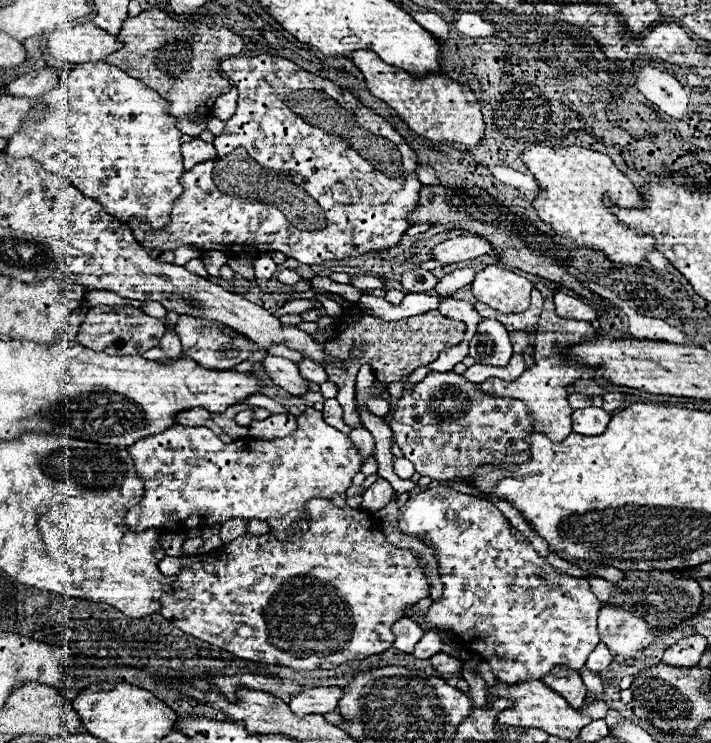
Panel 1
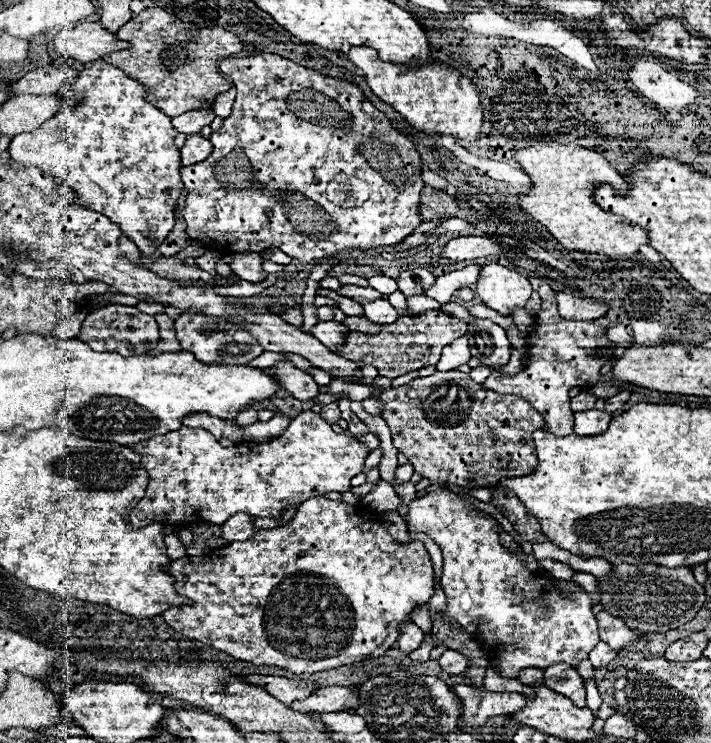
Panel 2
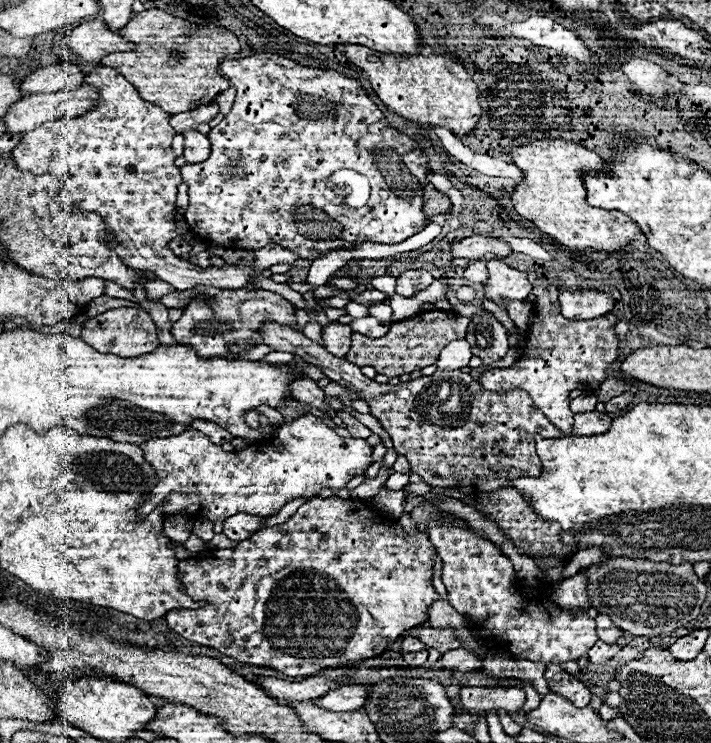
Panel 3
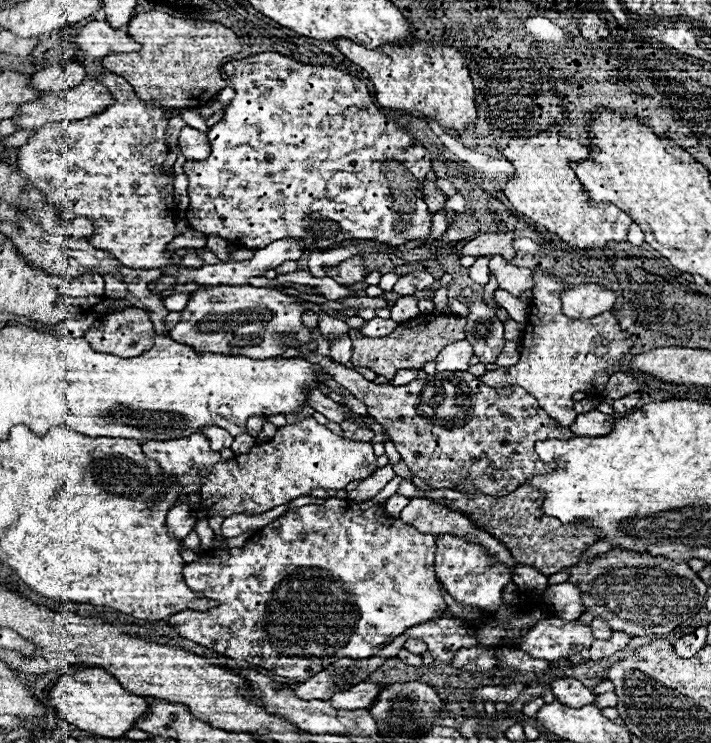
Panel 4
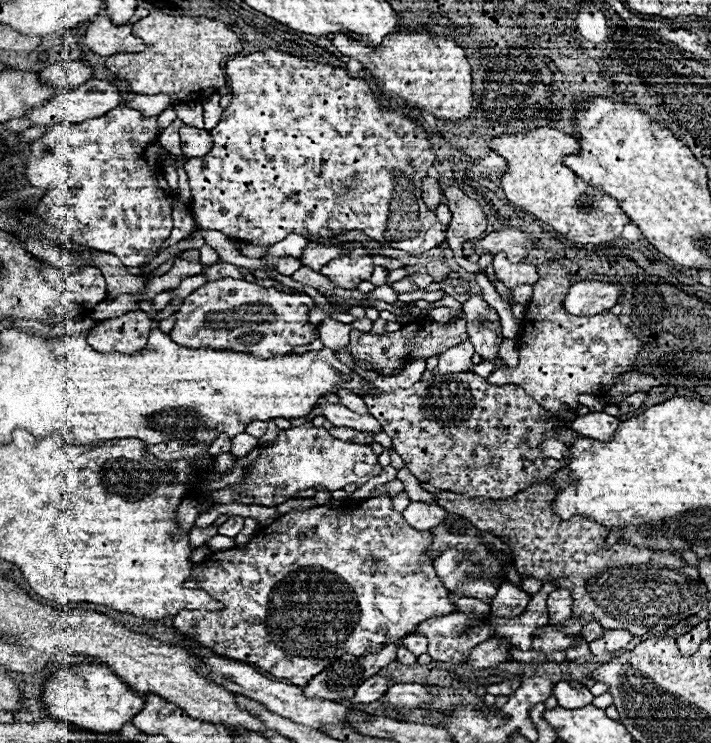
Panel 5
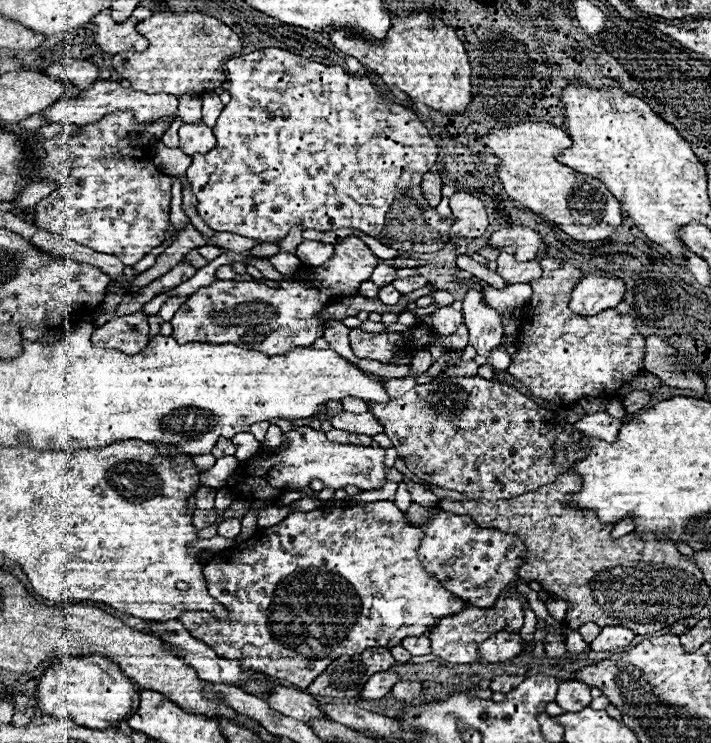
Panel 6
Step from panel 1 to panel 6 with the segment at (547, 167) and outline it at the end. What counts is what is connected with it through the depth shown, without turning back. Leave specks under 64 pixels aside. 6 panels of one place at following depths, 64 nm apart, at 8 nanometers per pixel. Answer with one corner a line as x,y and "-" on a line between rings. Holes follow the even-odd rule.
522,122
514,128
486,134
482,140
502,160
498,178
504,184
506,194
522,206
528,206
540,218
552,222
574,240
606,240
622,224
620,202
608,192
608,188
604,188
604,184
580,176
556,160
560,152
572,146
572,140
564,130
548,122

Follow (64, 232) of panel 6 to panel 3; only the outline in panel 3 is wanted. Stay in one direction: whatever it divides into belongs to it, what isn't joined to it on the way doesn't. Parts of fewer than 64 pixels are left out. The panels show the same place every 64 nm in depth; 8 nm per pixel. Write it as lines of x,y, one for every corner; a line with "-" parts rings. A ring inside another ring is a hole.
96,66
86,74
84,86
98,90
100,98
96,106
82,116
50,120
22,134
12,150
18,168
60,178
60,202
100,214
108,224
108,232
114,234
108,244
116,248
124,264
154,272
176,290
196,286
242,288
246,284
246,272
252,272
252,268
234,264
226,264
224,268
200,268
174,254
166,256
165,247
176,236
176,228
172,228
174,202
178,186
182,184
180,170
174,166
172,138
176,132
168,124
170,116
142,100
136,88
114,68
-
268,244
256,252
256,270
266,270
272,264
292,264
294,260
298,260
298,256
292,256
292,252
284,252
278,244

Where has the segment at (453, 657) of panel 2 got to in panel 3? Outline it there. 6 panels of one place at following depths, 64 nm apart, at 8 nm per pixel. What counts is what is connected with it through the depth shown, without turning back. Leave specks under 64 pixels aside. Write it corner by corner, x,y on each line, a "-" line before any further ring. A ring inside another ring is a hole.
462,648
446,652
440,660
442,660
442,666
446,670
452,670
452,672
476,672
476,670
482,668
476,654
468,652
468,650
462,650

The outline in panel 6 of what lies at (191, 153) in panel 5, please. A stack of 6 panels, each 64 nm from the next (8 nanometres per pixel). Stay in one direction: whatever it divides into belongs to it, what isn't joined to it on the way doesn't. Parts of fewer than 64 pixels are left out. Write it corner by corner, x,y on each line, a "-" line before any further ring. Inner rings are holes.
202,122
200,124
182,124
178,134
179,148
188,156
206,154
216,144
216,138
212,136
212,128
208,130
208,126

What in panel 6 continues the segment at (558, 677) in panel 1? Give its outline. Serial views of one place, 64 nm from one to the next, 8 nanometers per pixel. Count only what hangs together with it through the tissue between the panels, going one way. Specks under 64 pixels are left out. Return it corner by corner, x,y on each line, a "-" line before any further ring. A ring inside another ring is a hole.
566,680
558,686
556,702
566,712
576,712
580,708
586,708
592,702
590,688
578,680

